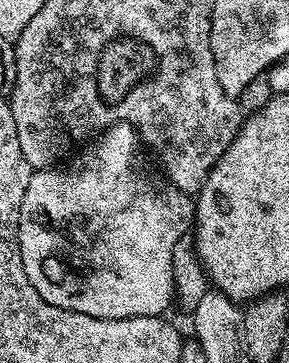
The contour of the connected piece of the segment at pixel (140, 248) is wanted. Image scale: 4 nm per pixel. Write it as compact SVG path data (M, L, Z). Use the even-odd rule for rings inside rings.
M116 125L102 132L94 141L88 142L82 148L84 151L80 150L66 165L32 170L29 185L25 189L25 197L17 208L19 248L21 249L25 277L29 277L33 289L37 289L39 296L49 305L57 305L62 311L85 313L89 317L97 317L98 319L128 319L129 317L145 317L146 315L163 315L166 312L166 307L176 298L177 274L174 271L173 263L173 255L176 251L174 246L181 236L192 230L195 222L195 205L188 192L177 189L167 182L166 178L150 179L149 176L142 175L135 168L135 143L137 144L137 132L134 127Z

